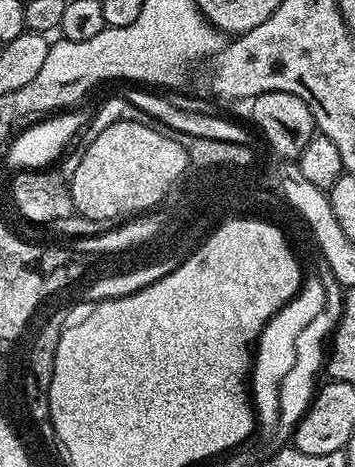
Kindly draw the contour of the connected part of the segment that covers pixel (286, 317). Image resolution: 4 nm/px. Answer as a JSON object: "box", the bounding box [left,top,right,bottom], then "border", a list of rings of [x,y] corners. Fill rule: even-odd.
{"box":[250,274,326,440],"border":[[[310,274],[303,279],[299,291],[287,301],[272,316],[260,332],[254,348],[253,371],[250,376],[250,395],[253,402],[253,411],[256,413],[256,436],[262,440],[277,439],[278,422],[281,421],[279,397],[282,381],[288,371],[294,366],[297,358],[298,337],[303,329],[318,315],[326,302],[326,290],[316,274]]]}

